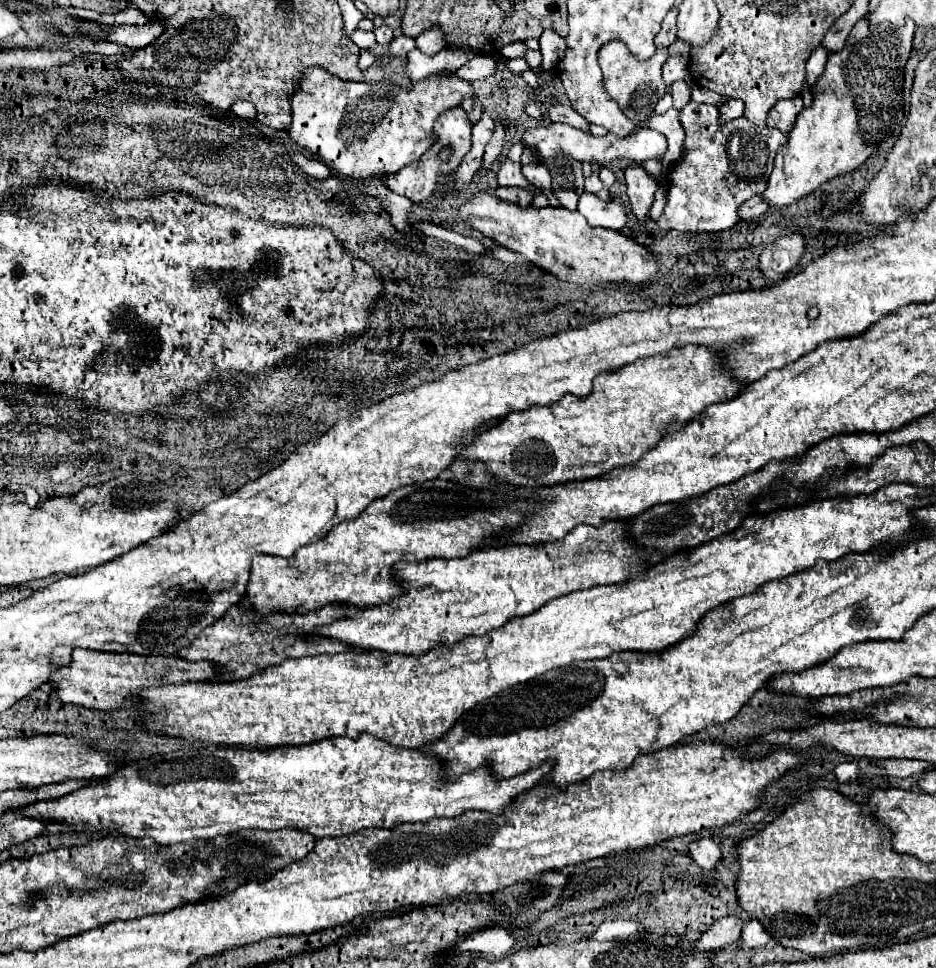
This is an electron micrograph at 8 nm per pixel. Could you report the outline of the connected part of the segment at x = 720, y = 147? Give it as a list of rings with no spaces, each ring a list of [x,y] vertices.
[[[689,102],[679,112],[679,122],[685,130],[685,148],[687,152],[671,170],[671,184],[667,190],[667,204],[663,216],[657,220],[661,230],[679,230],[679,232],[721,232],[739,222],[739,206],[755,194],[763,194],[767,188],[767,176],[773,168],[773,158],[779,146],[785,144],[787,136],[775,128],[755,128],[747,118],[737,118],[719,130],[719,110],[717,106]]]

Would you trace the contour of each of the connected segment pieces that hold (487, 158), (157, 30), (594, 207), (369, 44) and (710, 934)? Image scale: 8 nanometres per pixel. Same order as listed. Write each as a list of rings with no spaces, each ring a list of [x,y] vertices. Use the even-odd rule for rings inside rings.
[[[497,118],[495,120],[495,132],[487,144],[487,150],[485,150],[485,156],[483,156],[483,168],[489,168],[497,156],[501,154],[501,148],[503,148],[503,142],[505,142],[505,128],[501,126],[501,120]]]
[[[147,22],[143,26],[113,26],[115,28],[115,36],[111,36],[111,42],[115,44],[125,44],[131,48],[145,48],[147,44],[155,42],[165,26],[161,22]]]
[[[583,192],[579,196],[577,210],[587,218],[589,224],[609,226],[613,230],[621,230],[627,222],[625,206],[617,196],[611,196],[609,200],[601,200],[597,194]]]
[[[355,30],[351,36],[349,36],[359,48],[373,48],[375,46],[375,34],[373,32],[363,32],[363,30]]]
[[[739,916],[721,918],[697,940],[697,948],[699,950],[717,950],[731,942],[737,942],[741,936],[741,926],[743,926],[743,922]]]

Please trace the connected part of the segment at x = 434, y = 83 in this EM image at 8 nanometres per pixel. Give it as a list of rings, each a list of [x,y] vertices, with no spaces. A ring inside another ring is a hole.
[[[311,68],[311,72],[303,76],[295,96],[291,98],[293,124],[289,128],[289,134],[301,148],[317,154],[321,162],[331,168],[333,174],[353,176],[353,178],[385,176],[419,160],[437,138],[433,132],[435,120],[443,112],[451,108],[459,108],[465,98],[473,98],[471,84],[453,74],[451,76],[431,74],[425,80],[411,82],[411,90],[405,90],[391,80],[353,82],[353,80],[341,80],[337,76],[331,76],[323,68]]]

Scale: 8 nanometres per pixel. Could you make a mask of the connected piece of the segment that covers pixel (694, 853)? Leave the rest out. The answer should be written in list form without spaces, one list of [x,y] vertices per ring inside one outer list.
[[[701,838],[697,842],[691,842],[689,856],[703,868],[703,870],[715,870],[715,866],[721,860],[721,850],[713,842],[713,838]]]

